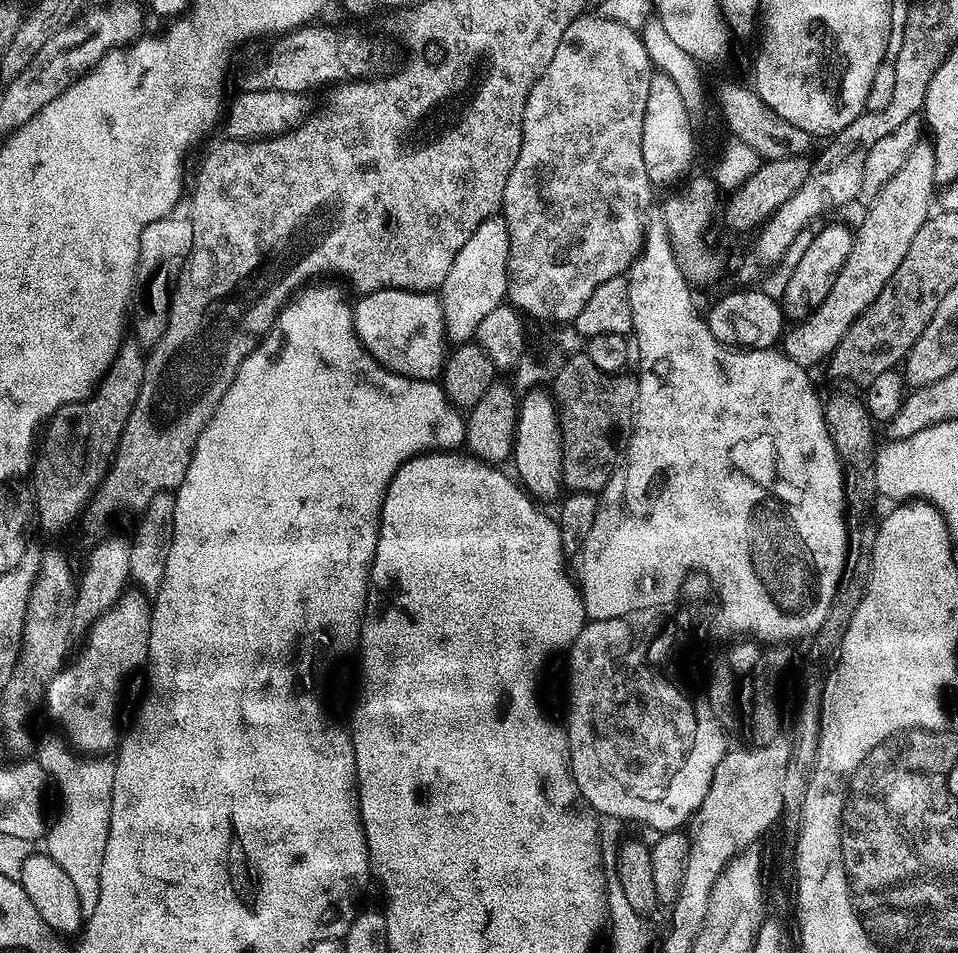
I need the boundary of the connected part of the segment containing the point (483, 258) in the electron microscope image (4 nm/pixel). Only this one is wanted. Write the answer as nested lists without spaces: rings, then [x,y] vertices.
[[[503,215],[486,218],[470,238],[466,246],[458,250],[450,274],[438,289],[440,305],[444,311],[444,330],[452,342],[468,342],[478,330],[478,322],[490,314],[500,304],[505,303],[508,295],[508,255],[510,254],[510,234]]]

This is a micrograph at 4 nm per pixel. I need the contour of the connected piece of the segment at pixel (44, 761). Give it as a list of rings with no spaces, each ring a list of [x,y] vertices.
[[[63,739],[61,740],[40,740],[34,752],[40,767],[60,791],[60,817],[53,824],[51,821],[47,829],[46,854],[56,860],[58,866],[74,882],[81,910],[87,914],[94,910],[94,906],[98,906],[102,854],[106,854],[106,838],[110,834],[114,763],[111,759],[97,758],[92,754],[77,754]]]

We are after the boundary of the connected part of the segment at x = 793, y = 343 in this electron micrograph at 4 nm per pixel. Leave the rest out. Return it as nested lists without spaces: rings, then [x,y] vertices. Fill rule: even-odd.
[[[928,142],[916,144],[902,170],[898,170],[898,174],[894,174],[894,178],[890,178],[890,182],[882,186],[878,198],[867,205],[868,213],[865,214],[860,229],[857,227],[854,232],[850,258],[846,258],[838,278],[834,278],[830,294],[822,298],[815,310],[785,331],[782,337],[785,356],[805,370],[812,370],[815,364],[820,364],[823,360],[825,363],[831,357],[838,342],[842,342],[846,330],[850,330],[853,322],[865,312],[868,300],[879,292],[885,277],[896,268],[908,243],[914,242],[914,234],[922,230],[933,211],[937,188],[932,145]]]

